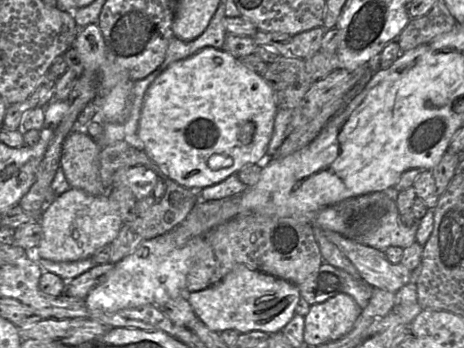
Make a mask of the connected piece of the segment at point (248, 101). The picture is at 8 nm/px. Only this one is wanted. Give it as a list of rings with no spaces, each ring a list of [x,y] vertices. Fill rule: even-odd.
[[[206,47],[188,58],[178,60],[169,65],[148,86],[144,94],[140,112],[138,135],[144,144],[144,151],[146,154],[169,178],[188,189],[197,188],[202,190],[205,187],[222,182],[233,174],[237,174],[249,164],[263,163],[268,156],[268,146],[272,138],[277,111],[278,107],[275,102],[273,90],[261,75],[247,68],[238,58],[232,56],[226,51],[213,47]],[[246,122],[254,123],[254,134],[249,142],[244,143],[240,139],[240,131]]]

